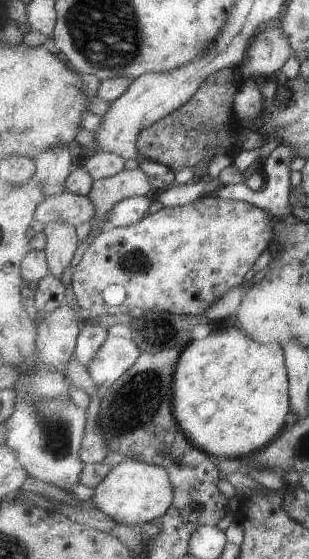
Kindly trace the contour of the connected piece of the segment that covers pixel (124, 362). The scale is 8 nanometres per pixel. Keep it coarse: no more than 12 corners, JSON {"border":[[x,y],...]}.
{"border":[[109,336],[89,372],[104,392],[143,355],[133,339]]}

